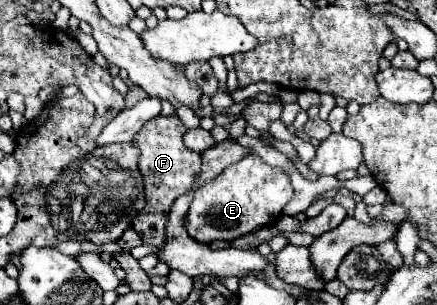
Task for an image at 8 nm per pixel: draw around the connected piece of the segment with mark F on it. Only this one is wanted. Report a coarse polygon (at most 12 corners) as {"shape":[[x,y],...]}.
{"shape":[[157,115],[135,135],[145,207],[133,229],[165,243],[167,213],[201,169],[177,115]]}

